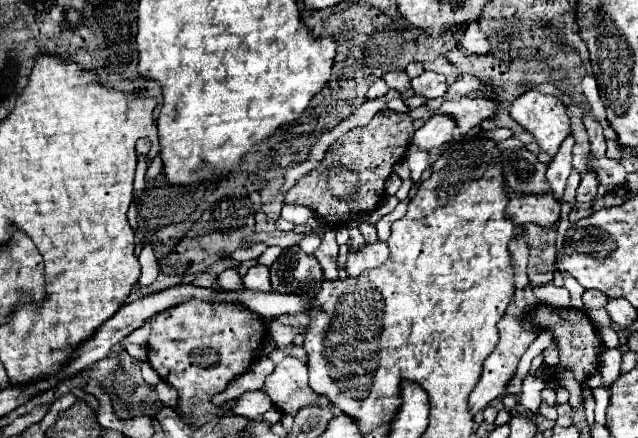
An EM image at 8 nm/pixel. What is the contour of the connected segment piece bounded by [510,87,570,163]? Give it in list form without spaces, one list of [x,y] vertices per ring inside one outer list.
[[[536,87],[528,89],[518,99],[512,101],[512,105],[510,105],[510,117],[514,121],[518,121],[526,131],[530,131],[536,137],[538,147],[540,147],[538,149],[540,151],[538,153],[538,159],[542,163],[548,163],[556,155],[560,143],[566,139],[566,135],[570,131],[570,119],[568,119],[568,113],[566,113],[566,105],[558,97],[548,95],[548,93],[542,93]]]

